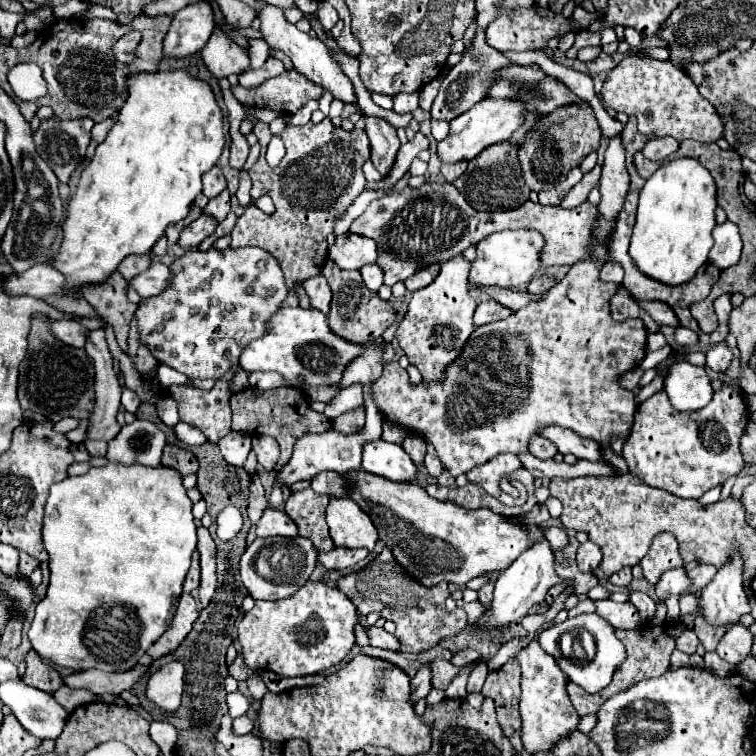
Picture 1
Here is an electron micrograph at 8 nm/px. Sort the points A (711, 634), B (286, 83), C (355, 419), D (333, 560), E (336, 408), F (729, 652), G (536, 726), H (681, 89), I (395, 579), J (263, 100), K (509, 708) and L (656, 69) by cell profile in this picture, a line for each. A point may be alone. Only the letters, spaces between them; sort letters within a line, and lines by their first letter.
A
B J
C
D
E
F
G
H L
I
K

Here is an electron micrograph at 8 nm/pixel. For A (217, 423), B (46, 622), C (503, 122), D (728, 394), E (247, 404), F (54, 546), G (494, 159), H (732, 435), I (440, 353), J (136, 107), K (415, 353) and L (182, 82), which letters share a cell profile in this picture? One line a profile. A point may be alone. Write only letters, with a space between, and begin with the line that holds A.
A
B F
C
D H
E
G
I K
J L

